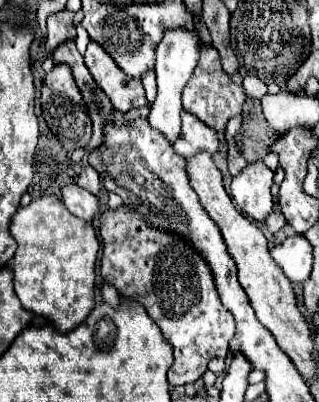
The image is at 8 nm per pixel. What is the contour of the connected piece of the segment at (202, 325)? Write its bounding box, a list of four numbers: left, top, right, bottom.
[99,206,235,384]

